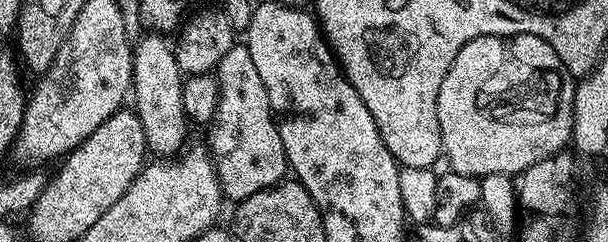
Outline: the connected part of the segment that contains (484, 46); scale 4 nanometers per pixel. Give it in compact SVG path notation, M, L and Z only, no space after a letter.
M482 35L469 41L453 57L437 93L437 121L441 125L443 155L459 177L505 175L514 177L531 165L562 152L575 130L576 80L541 37L532 35Z

